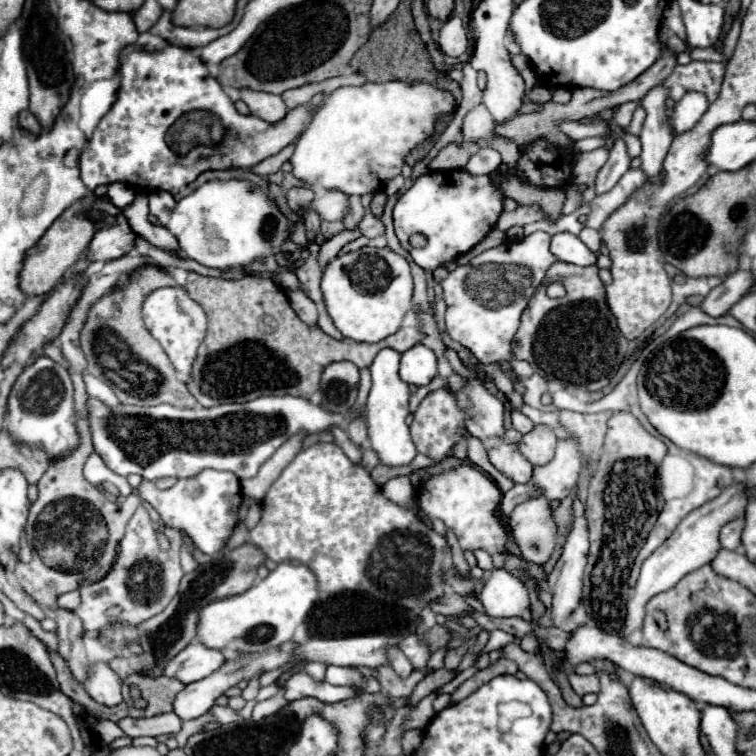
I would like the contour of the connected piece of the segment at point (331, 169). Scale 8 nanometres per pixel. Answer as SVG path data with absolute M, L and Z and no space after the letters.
M365 83L361 87L339 87L335 89L321 109L311 119L305 133L295 143L295 153L291 157L293 175L309 187L317 189L333 189L345 195L365 195L369 191L377 191L385 183L401 173L405 163L405 155L419 145L425 137L429 137L435 129L435 121L439 115L453 111L455 101L447 91L439 91L429 83Z

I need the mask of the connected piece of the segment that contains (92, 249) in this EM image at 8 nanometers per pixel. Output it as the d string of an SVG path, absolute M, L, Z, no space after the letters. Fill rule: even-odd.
M119 215L113 227L103 227L93 235L85 251L85 259L103 261L103 263L119 259L133 249L133 239L135 239L135 233L129 229L125 219Z

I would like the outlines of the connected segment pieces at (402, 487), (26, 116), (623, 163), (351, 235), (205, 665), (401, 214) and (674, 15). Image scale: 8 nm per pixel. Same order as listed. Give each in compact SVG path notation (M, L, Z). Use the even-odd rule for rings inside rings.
M395 477L395 479L389 479L383 487L381 487L383 495L401 505L401 507L409 507L411 505L411 499L413 499L413 485L409 483L409 477Z
M21 111L19 113L19 125L23 129L27 129L27 131L33 131L33 133L41 133L43 131L41 123L37 121L37 117L31 111Z
M619 139L615 141L611 149L609 161L601 167L597 173L597 183L595 183L595 193L605 193L609 191L619 179L630 169L632 159L628 155L625 141Z
M343 229L341 233L333 235L333 237L327 239L325 243L321 243L321 247L319 247L319 255L317 255L319 265L325 267L331 259L335 259L335 257L339 255L339 251L341 251L341 247L343 247L345 243L349 243L349 241L353 241L353 239L357 239L357 237L361 237L361 233L359 233L357 229L353 229L353 231Z
M191 643L189 647L185 647L185 651L181 651L167 663L165 675L175 677L187 685L211 675L223 663L225 663L223 651L209 649L203 643Z
M465 169L429 171L419 175L397 199L393 207L395 235L421 269L433 273L437 267L447 267L459 255L473 249L493 229L503 211L505 199L501 187L493 181L493 175L495 173L473 177ZM413 233L423 233L427 237L427 245L421 249L411 247L409 237Z
M675 1L669 3L669 7L665 9L665 15L663 15L663 23L667 23L667 27L671 27L675 31L675 35L685 43L687 51L691 51L693 47L687 43L687 37L685 37L685 27L683 27L683 21L681 21L681 11L679 11L679 5Z

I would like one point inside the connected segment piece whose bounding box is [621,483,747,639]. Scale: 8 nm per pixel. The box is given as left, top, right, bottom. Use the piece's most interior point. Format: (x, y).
(694, 543)

